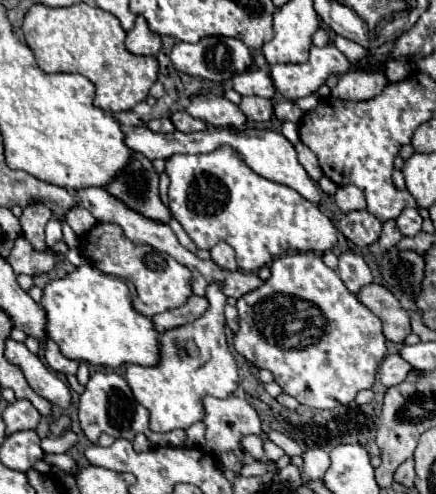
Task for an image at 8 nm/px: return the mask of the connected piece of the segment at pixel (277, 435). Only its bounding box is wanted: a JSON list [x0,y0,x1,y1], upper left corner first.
[268,430,303,457]

